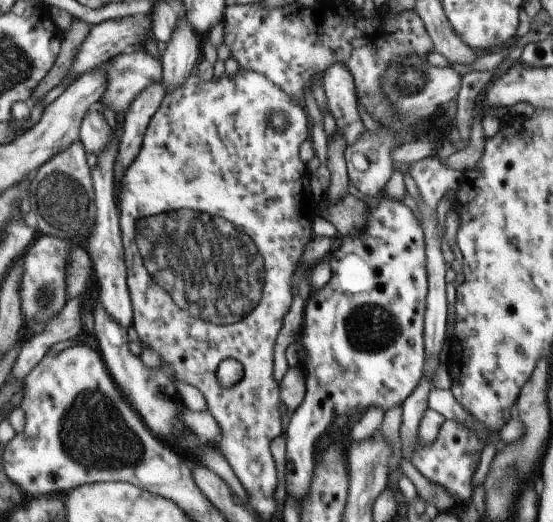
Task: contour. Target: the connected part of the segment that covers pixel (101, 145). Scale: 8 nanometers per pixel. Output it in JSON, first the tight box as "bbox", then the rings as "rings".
{"bbox":[79,106,113,156],"rings":[[[96,106],[90,107],[79,127],[79,142],[85,153],[97,156],[107,148],[112,135],[113,133],[106,124],[102,113],[98,111]]]}

